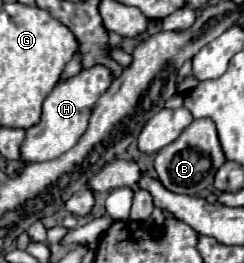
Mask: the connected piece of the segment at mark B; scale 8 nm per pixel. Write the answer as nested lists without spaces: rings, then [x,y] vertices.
[[[199,118],[193,120],[175,142],[167,144],[163,150],[157,152],[155,170],[167,190],[187,196],[201,196],[213,184],[213,176],[223,166],[223,162],[225,154],[217,138],[215,124],[209,118]]]

